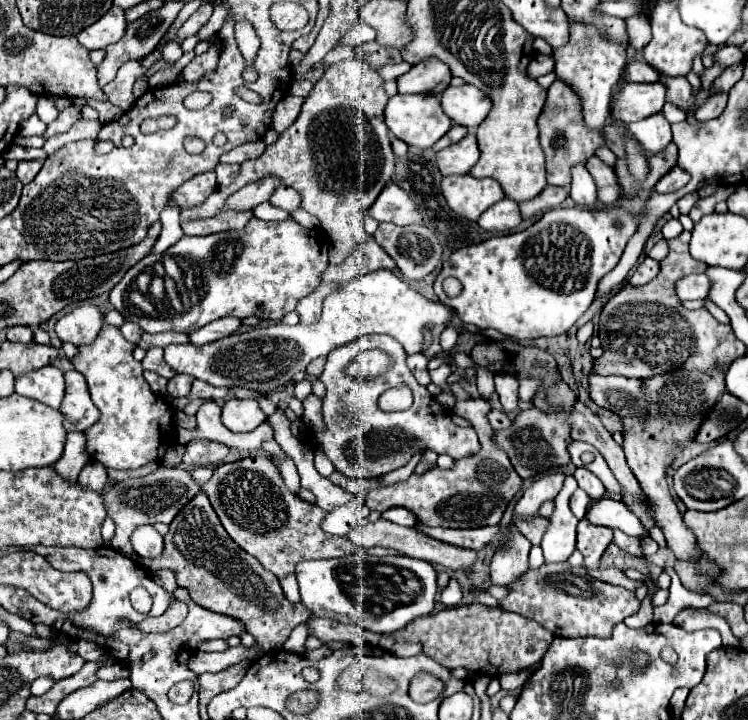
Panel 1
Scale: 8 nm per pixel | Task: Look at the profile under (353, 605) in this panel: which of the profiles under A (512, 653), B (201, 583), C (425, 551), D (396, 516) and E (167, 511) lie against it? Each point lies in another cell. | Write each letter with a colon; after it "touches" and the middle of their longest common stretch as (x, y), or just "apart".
A: touches (410, 621)
B: touches (306, 607)
C: touches (421, 559)
D: apart
E: apart

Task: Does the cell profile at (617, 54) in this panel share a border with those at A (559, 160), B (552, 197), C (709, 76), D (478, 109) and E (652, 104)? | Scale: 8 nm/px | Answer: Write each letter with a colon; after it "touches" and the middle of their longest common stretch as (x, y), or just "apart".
A: touches (579, 104)
B: apart
C: apart
D: apart
E: touches (611, 100)

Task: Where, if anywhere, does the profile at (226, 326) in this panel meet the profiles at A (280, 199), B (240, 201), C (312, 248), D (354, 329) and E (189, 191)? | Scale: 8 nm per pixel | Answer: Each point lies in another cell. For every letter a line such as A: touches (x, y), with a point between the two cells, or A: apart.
A: apart
B: apart
C: touches (212, 321)
D: touches (214, 340)
E: apart

